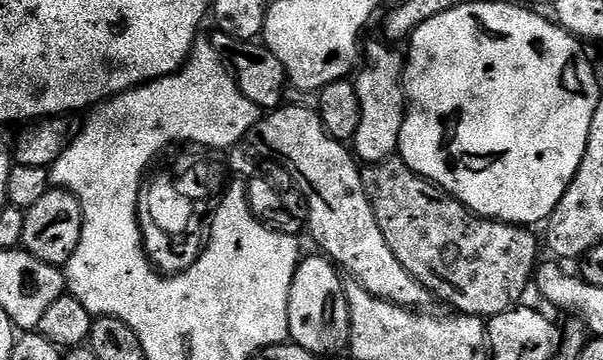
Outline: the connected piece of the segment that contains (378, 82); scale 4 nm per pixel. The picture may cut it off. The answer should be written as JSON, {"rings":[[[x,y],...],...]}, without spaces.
{"rings":[[[381,42],[371,43],[366,50],[364,47],[363,54],[364,57],[365,54],[369,57],[369,63],[365,67],[362,65],[355,74],[361,119],[351,143],[351,150],[365,164],[385,162],[398,153],[401,144],[401,129],[407,113],[404,75],[406,59],[402,55],[400,58],[393,51],[396,49],[392,45]]]}

